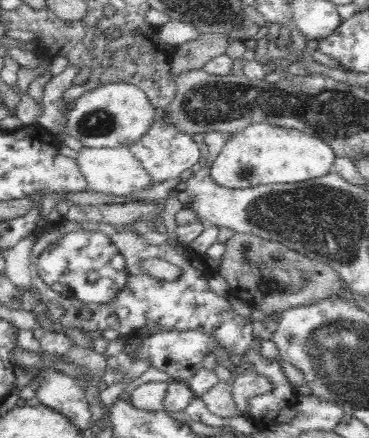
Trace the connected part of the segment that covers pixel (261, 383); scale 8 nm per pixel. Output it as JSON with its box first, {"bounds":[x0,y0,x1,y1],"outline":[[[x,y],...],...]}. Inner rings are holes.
{"bounds":[232,372,273,417],"outline":[[[246,372],[238,375],[233,383],[232,396],[236,405],[236,414],[242,417],[248,417],[246,408],[249,402],[258,395],[267,395],[273,391],[273,386],[254,372]]]}

